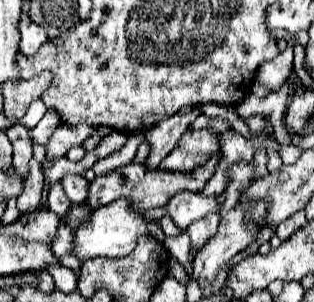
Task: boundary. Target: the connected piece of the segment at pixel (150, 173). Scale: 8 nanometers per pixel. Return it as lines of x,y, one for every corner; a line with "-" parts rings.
218,153
218,157
214,161
210,161
210,165
202,165
202,169
196,169
194,173
188,173
188,175
186,173
170,173
170,171
162,171
162,169
146,169
140,163
124,165
120,169
114,169
112,173
98,175
94,181
90,181
86,207
88,209
98,209
100,205
108,205
114,199
122,199
122,197
126,197
130,201
130,207
134,211
164,207
164,203
178,191
202,191
204,183
214,173
214,167
216,167
218,159
220,159
220,153

